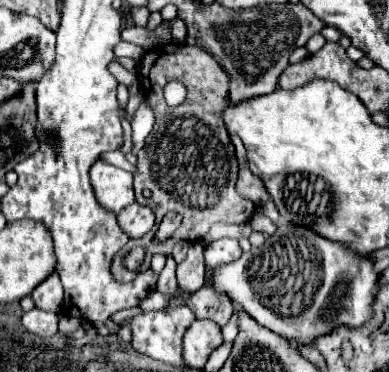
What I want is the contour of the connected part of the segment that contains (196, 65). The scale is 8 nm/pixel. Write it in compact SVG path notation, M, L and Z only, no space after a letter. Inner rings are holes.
M160 44L142 56L138 76L140 86L156 114L154 128L148 134L144 148L138 152L140 174L134 178L136 200L142 202L142 190L150 188L152 196L148 198L148 204L156 212L156 226L144 238L132 242L134 246L146 248L146 256L140 266L140 270L146 272L152 254L170 252L172 244L180 238L200 240L214 222L244 224L248 220L248 200L244 200L234 188L238 180L238 160L234 144L220 118L230 102L228 74L216 64L216 60L212 60L206 52L200 52L200 48L192 48L188 44ZM170 80L180 80L188 88L186 102L178 108L168 108L162 96L164 84ZM168 210L182 216L180 228L166 242L166 246L154 246L154 234L162 214Z

